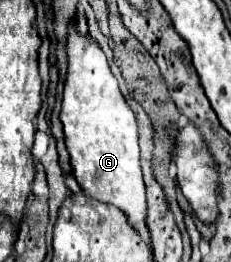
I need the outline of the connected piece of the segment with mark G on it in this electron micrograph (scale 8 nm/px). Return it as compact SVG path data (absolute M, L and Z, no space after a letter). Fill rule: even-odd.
M71 25L69 31L67 57L69 69L61 121L65 129L65 145L71 155L73 177L87 197L115 205L127 217L131 227L137 229L147 219L147 197L139 165L135 115L121 95L101 47L89 35L81 35L75 25Z

